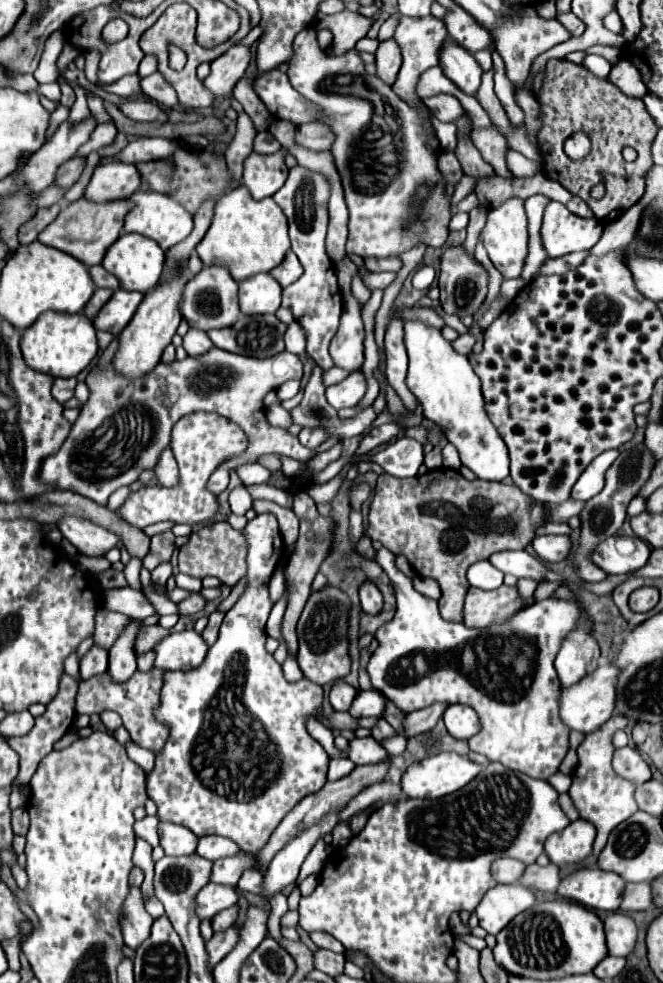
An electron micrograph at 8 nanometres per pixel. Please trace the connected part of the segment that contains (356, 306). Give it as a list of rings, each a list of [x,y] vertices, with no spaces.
[[[344,296],[344,312],[340,318],[340,328],[330,344],[330,356],[334,366],[356,372],[362,368],[364,362],[364,326],[360,318],[362,304],[354,296]]]

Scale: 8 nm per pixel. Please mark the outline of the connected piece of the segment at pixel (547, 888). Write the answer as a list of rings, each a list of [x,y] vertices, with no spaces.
[[[530,864],[524,872],[524,878],[520,880],[520,884],[534,888],[534,890],[542,890],[542,892],[556,892],[560,886],[560,868],[556,864],[548,864],[548,866],[538,866],[538,864]]]

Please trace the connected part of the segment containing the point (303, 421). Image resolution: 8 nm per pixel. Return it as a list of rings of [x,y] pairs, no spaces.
[[[314,368],[306,388],[302,402],[290,412],[292,424],[298,424],[300,428],[324,428],[328,438],[352,438],[360,436],[370,430],[372,422],[376,420],[374,408],[366,408],[360,412],[360,416],[354,418],[340,418],[338,412],[328,406],[324,398],[324,386],[322,386],[322,368]]]

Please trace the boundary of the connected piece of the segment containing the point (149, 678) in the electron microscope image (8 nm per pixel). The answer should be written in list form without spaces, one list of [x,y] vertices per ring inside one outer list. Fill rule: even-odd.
[[[152,668],[150,672],[136,672],[122,686],[108,682],[108,674],[100,674],[96,678],[82,680],[76,695],[76,713],[92,716],[92,712],[100,714],[104,710],[114,710],[122,716],[122,722],[124,722],[126,730],[130,732],[130,738],[136,744],[156,752],[164,744],[164,738],[168,738],[168,730],[164,730],[164,726],[160,726],[160,722],[156,722],[156,718],[152,718],[152,710],[156,708],[156,702],[160,702],[162,674],[164,674],[164,670],[156,670],[156,668]]]

